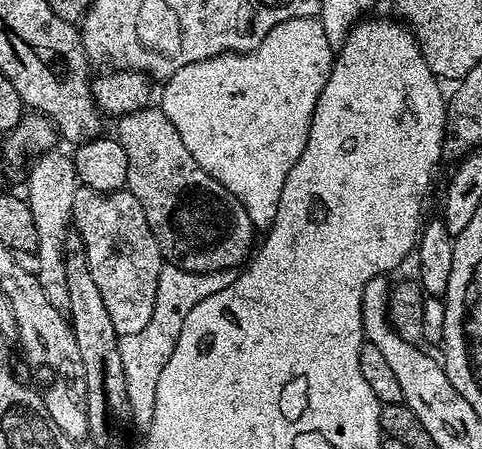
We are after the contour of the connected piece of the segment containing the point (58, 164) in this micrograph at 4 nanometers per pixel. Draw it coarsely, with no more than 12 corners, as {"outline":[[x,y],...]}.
{"outline":[[42,152],[27,173],[41,283],[69,305],[65,240],[80,187],[75,163]]}

